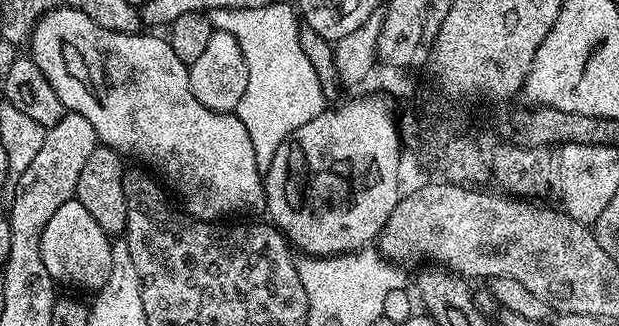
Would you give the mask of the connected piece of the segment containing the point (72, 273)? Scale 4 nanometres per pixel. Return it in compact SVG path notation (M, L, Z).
M67 200L50 218L42 232L42 262L52 280L59 285L70 284L90 292L97 292L106 284L112 270L111 239L98 222L86 211L86 206L75 200Z

